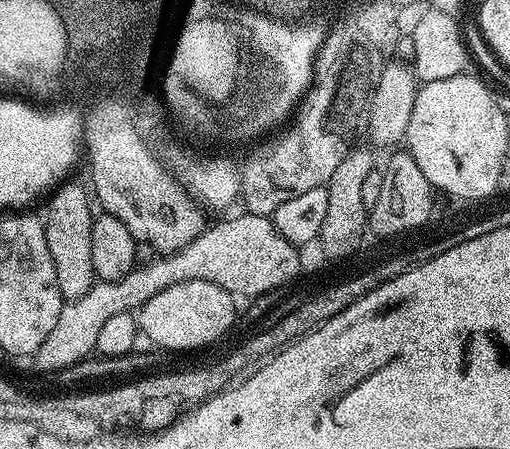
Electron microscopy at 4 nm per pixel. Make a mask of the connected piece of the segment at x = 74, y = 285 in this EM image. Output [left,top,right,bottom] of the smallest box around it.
[45,182,97,301]

